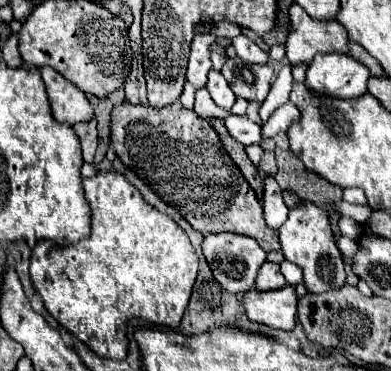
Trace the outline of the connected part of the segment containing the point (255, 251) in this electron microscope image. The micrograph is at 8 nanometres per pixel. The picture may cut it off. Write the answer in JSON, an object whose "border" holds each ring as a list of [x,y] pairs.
{"border":[[[210,233],[204,237],[202,243],[204,257],[212,269],[214,279],[230,293],[246,293],[254,289],[254,281],[258,277],[258,269],[262,267],[262,261],[266,261],[266,251],[246,235],[236,233]]]}

